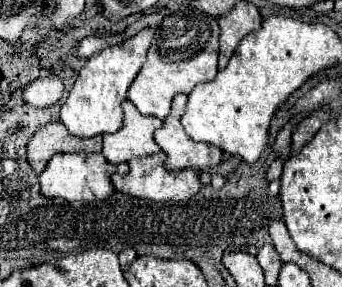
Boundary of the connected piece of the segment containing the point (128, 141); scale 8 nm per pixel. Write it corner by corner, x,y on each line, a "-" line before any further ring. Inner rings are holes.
124,101
122,109
124,125
118,133
104,135
102,155
110,163
118,165
130,161
132,157
146,157
160,151
160,147
154,143
154,131
162,127
162,121
158,117
140,115
130,101

